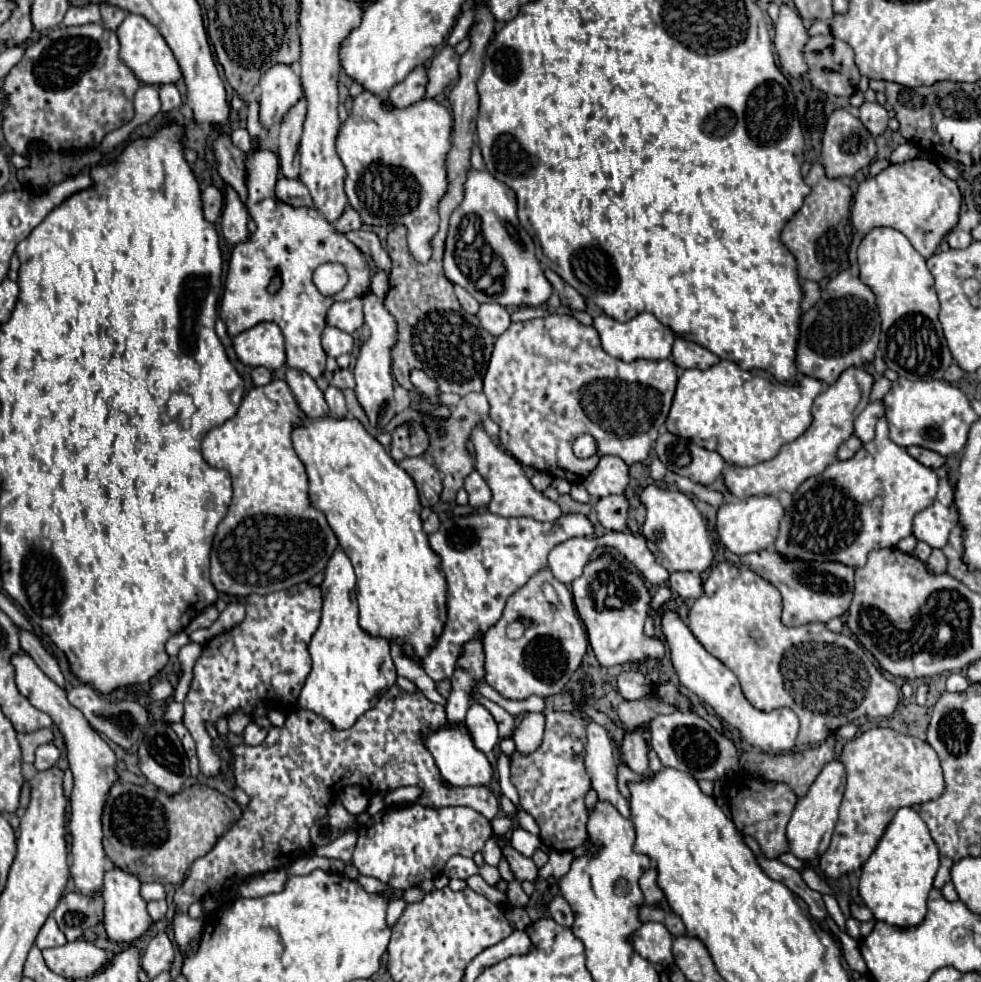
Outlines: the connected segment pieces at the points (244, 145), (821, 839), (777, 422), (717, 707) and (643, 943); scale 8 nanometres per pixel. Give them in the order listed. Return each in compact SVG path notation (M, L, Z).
M235 128L233 134L231 134L231 140L233 140L233 144L235 144L237 148L241 148L243 152L247 152L247 150L251 148L251 136L249 136L249 132L247 132L245 128Z
M835 758L821 770L817 780L809 788L807 796L803 796L797 802L797 806L793 810L793 816L789 820L789 826L787 826L787 840L789 840L791 852L799 860L813 862L813 860L817 860L825 854L825 850L831 842L833 828L837 824L837 812L839 812L839 804L843 800L845 782L847 782L847 772L843 770L843 762L839 762L839 758Z
M721 360L707 370L685 370L679 376L667 430L715 450L727 464L753 466L771 460L779 448L793 442L811 426L811 406L823 384L799 376L797 384L781 384L765 370L743 370L735 362Z
M669 610L663 612L661 632L665 636L665 642L669 644L671 662L675 666L675 672L677 672L681 684L687 686L691 692L695 692L701 702L709 704L725 724L737 728L739 734L751 746L759 748L765 754L783 754L783 752L789 752L795 748L797 732L799 732L799 718L791 708L777 708L771 712L761 712L761 710L753 708L747 702L747 698L743 696L737 676L699 644L699 640L691 634L691 630L679 618L677 612L669 612Z
M659 922L643 924L631 934L629 942L635 948L635 952L641 954L645 960L653 964L661 964L661 966L673 964L673 954L671 954L673 936L663 924Z

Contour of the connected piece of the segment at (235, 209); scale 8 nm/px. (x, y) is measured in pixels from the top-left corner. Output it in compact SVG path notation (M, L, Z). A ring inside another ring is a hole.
M225 184L225 210L221 216L221 232L229 244L239 244L249 236L249 214L233 186Z

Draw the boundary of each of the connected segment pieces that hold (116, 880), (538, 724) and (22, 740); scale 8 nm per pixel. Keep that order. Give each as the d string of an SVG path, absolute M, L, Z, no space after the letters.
M113 868L105 874L105 886L103 886L103 900L105 900L105 930L109 940L117 944L131 944L133 940L141 938L153 924L151 916L147 914L147 902L139 894L141 882L131 876L125 870Z
M525 714L521 726L517 726L513 736L517 752L533 754L539 748L539 742L543 740L543 730L545 730L543 714Z
M41 728L29 734L17 734L17 740L22 751L22 760L27 764L33 764L35 760L35 750L41 744L51 742L54 738L52 729Z

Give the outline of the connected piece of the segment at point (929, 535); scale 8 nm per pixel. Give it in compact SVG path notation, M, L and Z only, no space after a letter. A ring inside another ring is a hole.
M935 502L915 516L913 536L927 542L931 548L943 548L949 540L951 526L955 526L955 520L951 518L951 508Z

